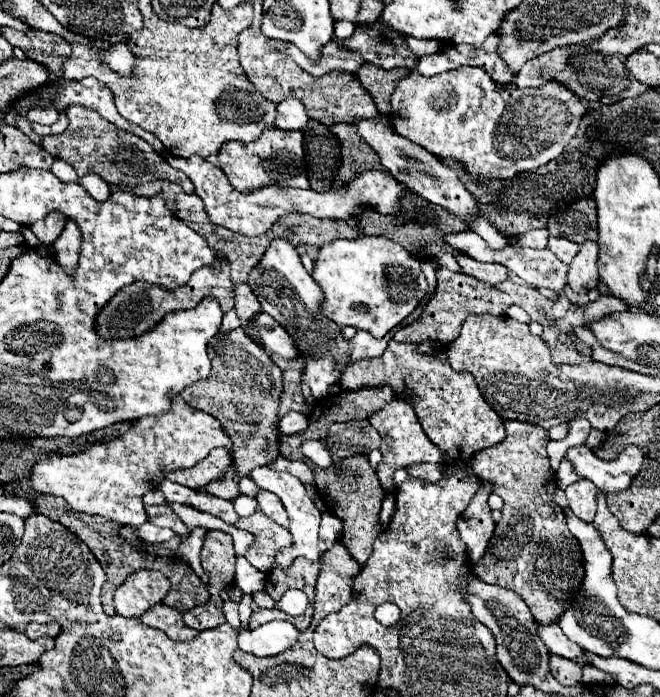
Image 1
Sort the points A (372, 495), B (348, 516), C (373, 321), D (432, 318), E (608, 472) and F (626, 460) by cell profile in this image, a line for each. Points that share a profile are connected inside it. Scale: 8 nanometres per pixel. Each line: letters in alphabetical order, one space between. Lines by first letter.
A B
C
D
E F

